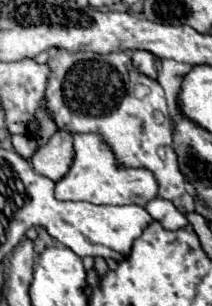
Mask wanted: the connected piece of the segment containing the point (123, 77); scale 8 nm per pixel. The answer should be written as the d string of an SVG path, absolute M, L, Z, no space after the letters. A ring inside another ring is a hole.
M52 52L48 58L48 86L46 86L46 110L52 114L60 130L92 132L104 138L104 144L116 154L116 164L124 168L152 170L158 182L156 198L170 200L178 212L194 212L194 198L184 188L184 178L178 170L176 154L172 150L172 128L168 118L168 106L162 86L136 72L130 66L128 54L92 54L92 52ZM146 84L146 96L136 96L136 88Z

